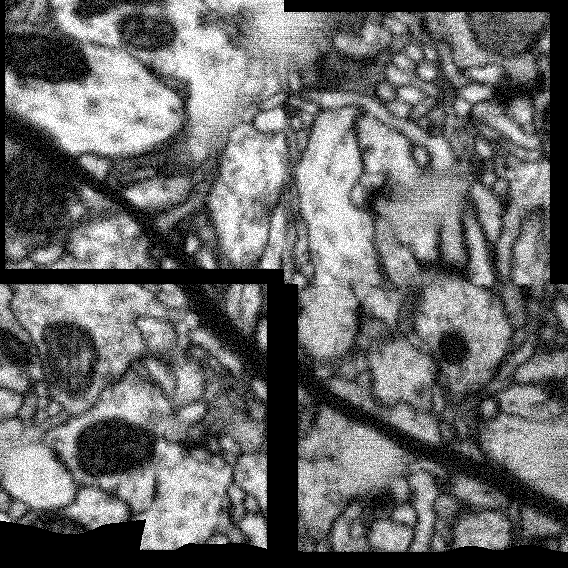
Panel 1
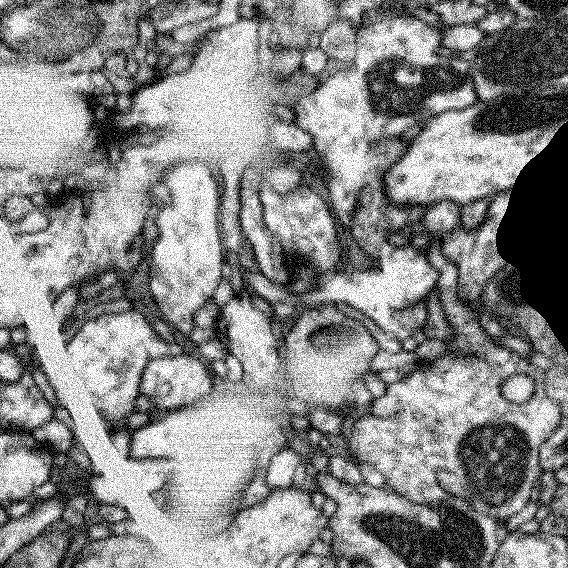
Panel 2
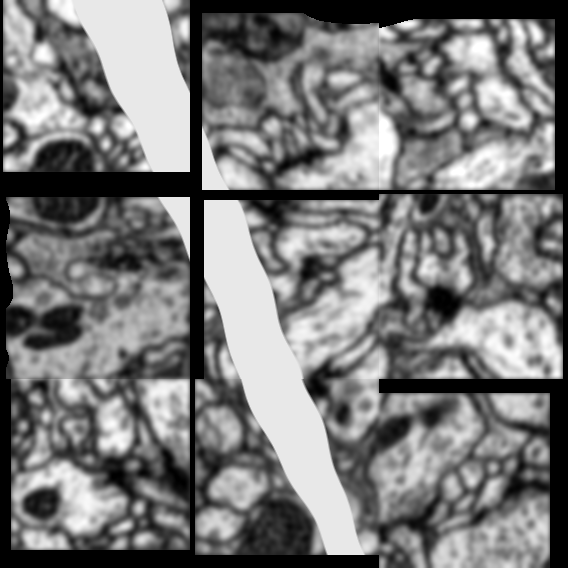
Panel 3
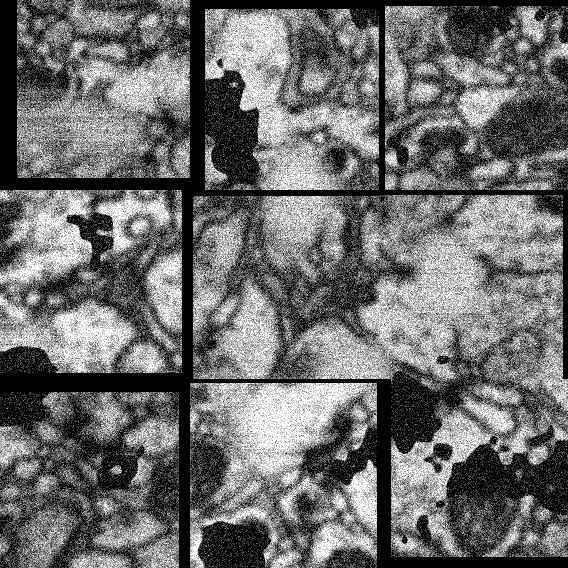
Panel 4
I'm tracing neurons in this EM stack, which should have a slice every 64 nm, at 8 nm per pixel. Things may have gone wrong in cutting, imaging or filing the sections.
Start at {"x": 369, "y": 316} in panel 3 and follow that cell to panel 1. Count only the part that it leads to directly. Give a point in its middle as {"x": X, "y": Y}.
{"x": 324, "y": 177}

